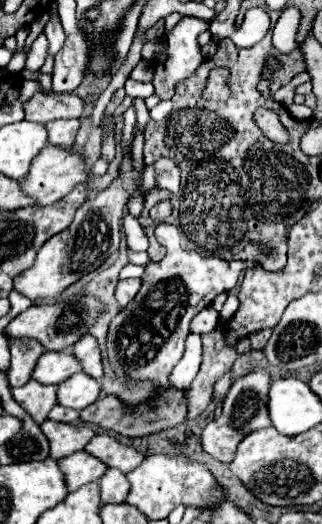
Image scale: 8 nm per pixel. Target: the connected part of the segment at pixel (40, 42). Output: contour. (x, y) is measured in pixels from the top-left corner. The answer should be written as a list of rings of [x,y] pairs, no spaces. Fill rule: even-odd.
[[[42,32],[33,42],[31,51],[25,62],[25,69],[39,71],[47,58],[48,41]]]

